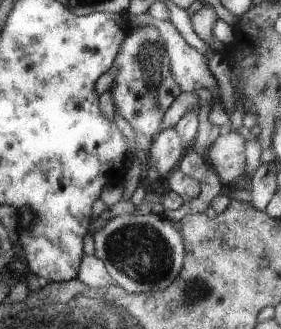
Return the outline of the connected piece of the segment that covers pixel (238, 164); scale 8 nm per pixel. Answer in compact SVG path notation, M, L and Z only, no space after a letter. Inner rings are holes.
M242 132L220 135L206 150L206 160L219 177L222 184L232 183L236 177L244 175L244 139Z

